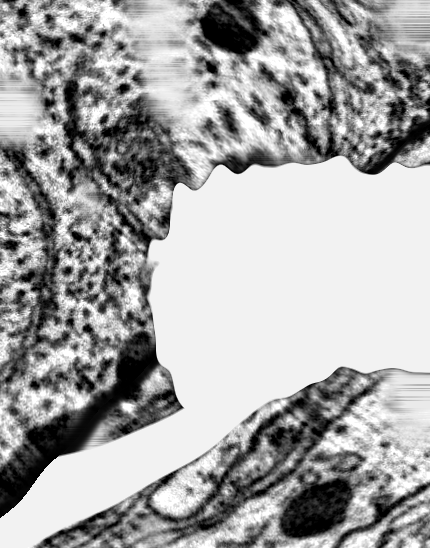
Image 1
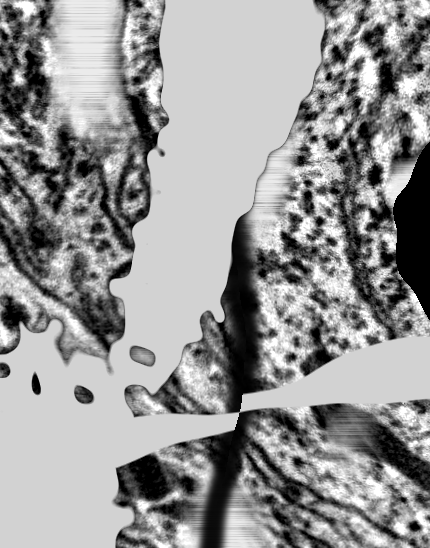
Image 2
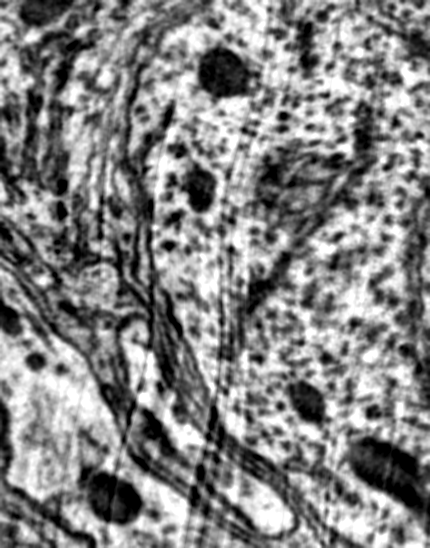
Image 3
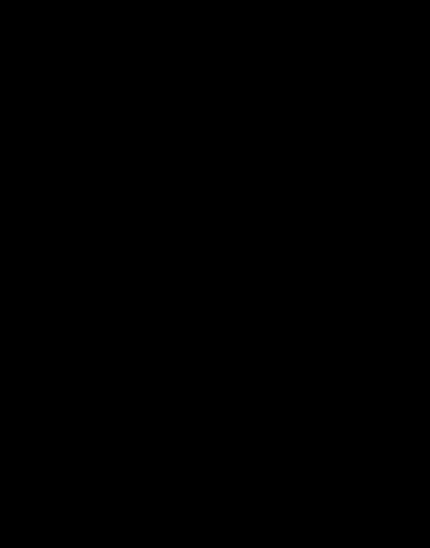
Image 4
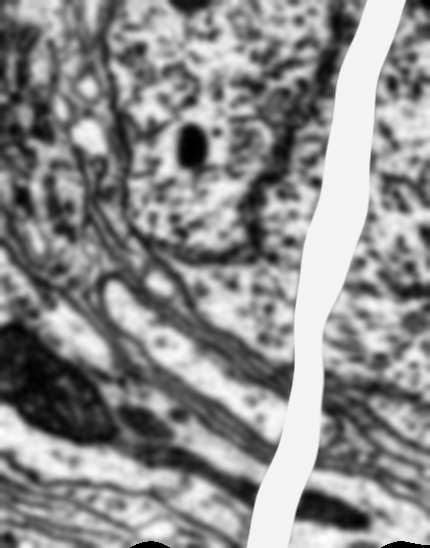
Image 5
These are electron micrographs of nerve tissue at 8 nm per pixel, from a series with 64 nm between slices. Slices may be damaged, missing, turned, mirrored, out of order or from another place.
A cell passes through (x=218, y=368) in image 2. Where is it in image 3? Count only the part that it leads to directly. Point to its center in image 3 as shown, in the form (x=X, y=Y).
(x=260, y=502)

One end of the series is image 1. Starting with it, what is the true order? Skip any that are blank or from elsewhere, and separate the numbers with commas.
1, 3, 2, 5

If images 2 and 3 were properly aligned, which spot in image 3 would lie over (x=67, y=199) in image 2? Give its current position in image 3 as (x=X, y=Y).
(x=79, y=265)

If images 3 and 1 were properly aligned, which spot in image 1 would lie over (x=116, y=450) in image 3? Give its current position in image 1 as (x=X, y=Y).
(x=316, y=459)

